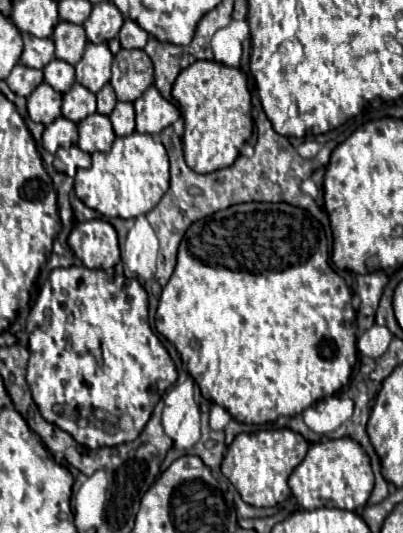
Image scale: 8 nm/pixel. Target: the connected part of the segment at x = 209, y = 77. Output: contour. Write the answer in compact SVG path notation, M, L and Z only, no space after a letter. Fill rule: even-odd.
M196 61L178 75L174 89L172 89L172 95L180 103L182 117L186 123L182 143L184 143L184 155L186 155L188 167L194 169L196 173L202 173L202 175L230 167L236 161L240 147L252 135L252 113L250 113L252 103L250 103L250 91L248 91L244 73L240 69L226 67L226 65L220 65L216 61Z

